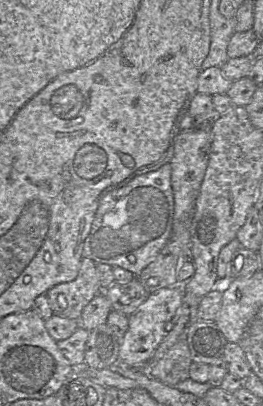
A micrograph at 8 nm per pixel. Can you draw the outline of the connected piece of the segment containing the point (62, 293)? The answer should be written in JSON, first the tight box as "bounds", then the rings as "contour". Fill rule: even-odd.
{"bounds":[46,257,100,320],"contour":[[[83,257],[77,277],[55,285],[46,292],[46,296],[53,314],[79,320],[84,307],[100,291],[96,263]]]}

